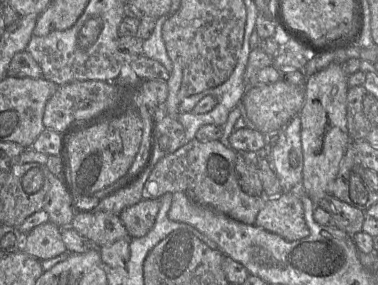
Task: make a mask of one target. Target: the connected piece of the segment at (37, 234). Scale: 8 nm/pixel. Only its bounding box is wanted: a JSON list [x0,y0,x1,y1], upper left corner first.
[23,221,66,261]

